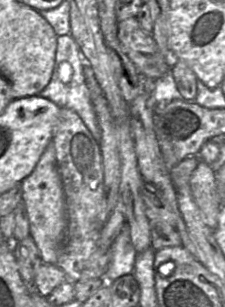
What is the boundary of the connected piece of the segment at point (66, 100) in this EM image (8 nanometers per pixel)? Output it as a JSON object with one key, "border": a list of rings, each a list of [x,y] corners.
{"border":[[[70,34],[58,36],[52,77],[48,85],[39,95],[51,100],[59,107],[66,107],[75,111],[84,121],[95,140],[99,143],[101,139],[101,130],[91,103],[90,92],[85,82],[83,60],[81,51]]]}

